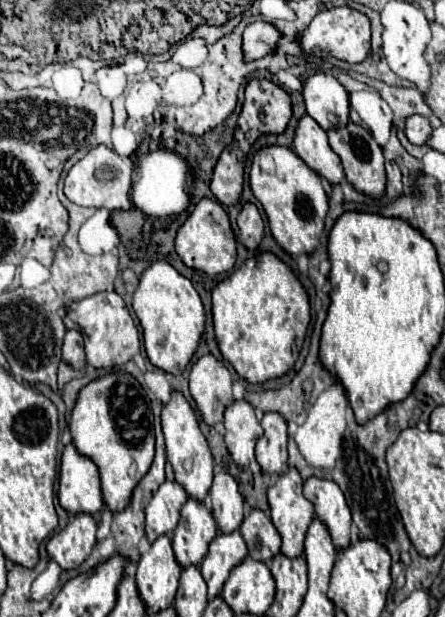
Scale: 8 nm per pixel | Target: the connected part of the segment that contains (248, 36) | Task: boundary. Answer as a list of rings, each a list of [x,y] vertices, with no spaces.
[[[267,21],[251,23],[243,33],[243,61],[255,61],[275,51],[281,33]]]

